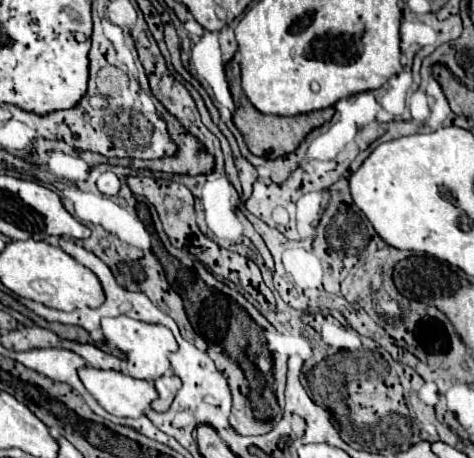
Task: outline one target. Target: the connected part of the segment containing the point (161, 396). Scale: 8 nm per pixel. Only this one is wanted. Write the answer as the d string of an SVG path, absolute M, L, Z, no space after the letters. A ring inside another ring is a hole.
M168 371L168 373L162 375L160 379L156 379L158 399L152 401L152 409L154 409L154 411L166 411L166 409L172 405L174 395L176 395L176 391L180 389L180 385L182 385L182 381L180 381L172 371Z

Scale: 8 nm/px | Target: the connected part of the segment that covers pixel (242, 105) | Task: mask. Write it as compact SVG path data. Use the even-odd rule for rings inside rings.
M232 81L230 83L230 89L232 89L232 95L234 95L234 101L236 101L236 117L234 117L234 123L236 127L242 131L244 135L244 141L248 145L248 149L258 155L258 157L264 157L264 159L278 159L278 157L284 157L288 153L294 153L298 149L298 145L304 141L304 137L324 125L326 121L332 119L334 115L334 107L328 107L328 109L320 109L320 111L312 111L312 113L304 113L304 115L298 115L298 117L274 117L274 115L268 115L268 119L264 117L258 117L258 119L246 119L244 115L248 113L248 99L246 95L242 93L238 81Z

